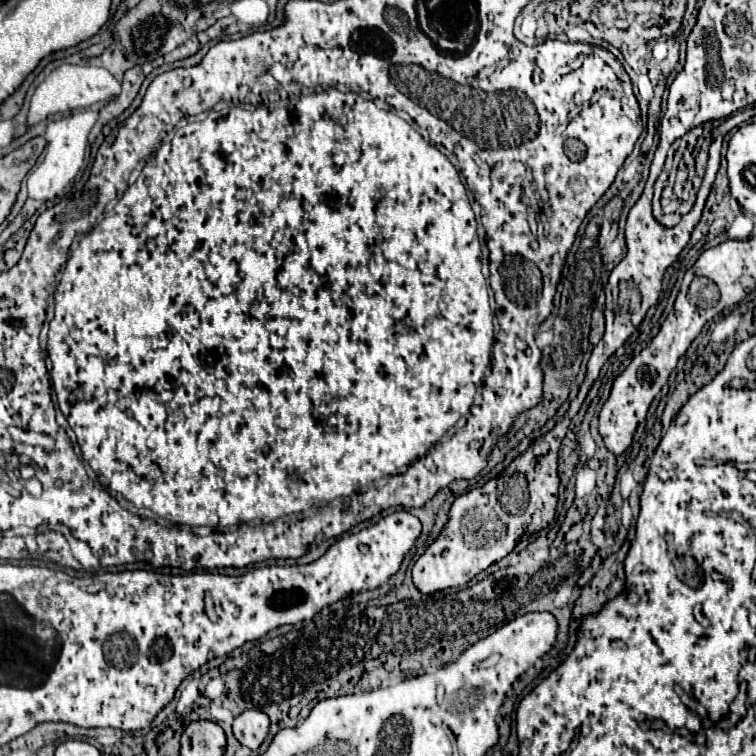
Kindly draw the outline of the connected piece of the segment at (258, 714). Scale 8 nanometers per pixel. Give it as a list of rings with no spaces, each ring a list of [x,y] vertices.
[[[249,709],[233,721],[233,733],[241,745],[259,749],[269,733],[269,717],[263,711]]]

